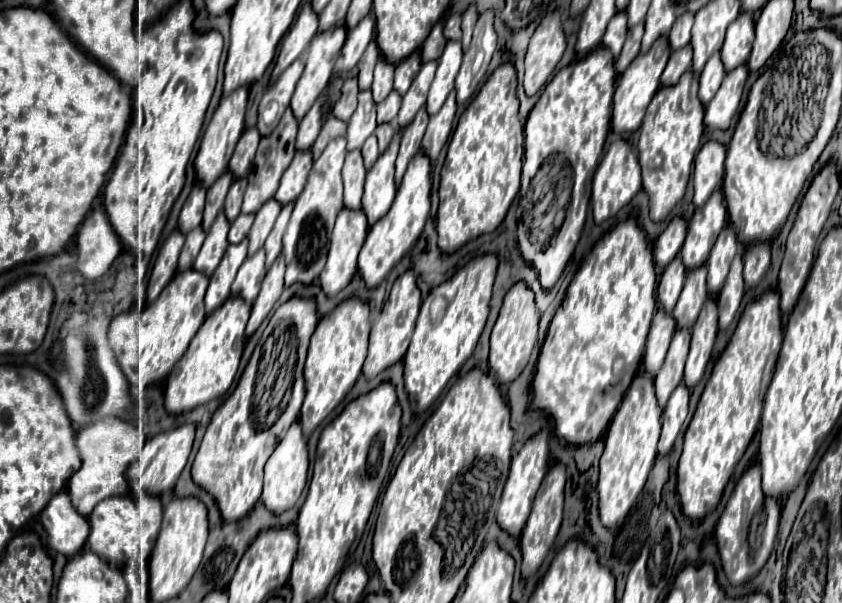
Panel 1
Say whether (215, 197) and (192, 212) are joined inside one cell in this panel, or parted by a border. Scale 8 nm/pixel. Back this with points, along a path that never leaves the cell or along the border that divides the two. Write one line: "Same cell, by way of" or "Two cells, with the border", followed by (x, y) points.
Two cells, with the border (201, 226), (203, 222), (203, 213), (205, 210), (205, 197), (207, 194), (207, 187)

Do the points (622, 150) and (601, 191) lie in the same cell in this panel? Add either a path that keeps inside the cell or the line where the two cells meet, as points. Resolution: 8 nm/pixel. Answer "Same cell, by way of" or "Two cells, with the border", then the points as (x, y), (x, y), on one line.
Same cell, by way of (611, 156), (599, 187)

